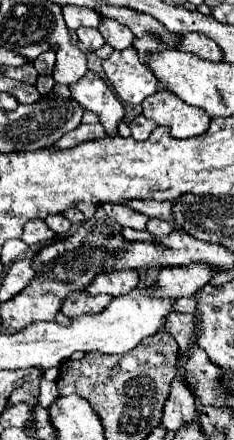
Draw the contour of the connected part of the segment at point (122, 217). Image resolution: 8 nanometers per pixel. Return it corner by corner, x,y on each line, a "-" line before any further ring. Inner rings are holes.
103,204
103,210
107,212
107,216
117,220
121,226
129,226
129,228
135,228
135,230
145,230
147,216
137,212
137,210
131,210
129,206
123,206
123,204

